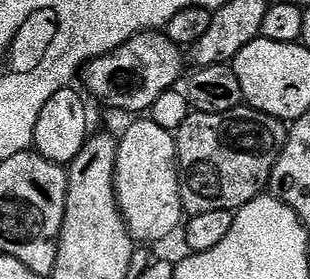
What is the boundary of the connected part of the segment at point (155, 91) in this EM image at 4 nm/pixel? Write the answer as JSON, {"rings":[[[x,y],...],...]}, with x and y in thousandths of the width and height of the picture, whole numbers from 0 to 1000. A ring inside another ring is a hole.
{"rings":[[[510,108],[455,111],[416,147],[297,226],[277,229],[281,326],[306,355],[323,355],[345,384],[371,398],[484,401],[494,362],[519,333],[555,323],[597,265],[597,197],[535,118]]]}

